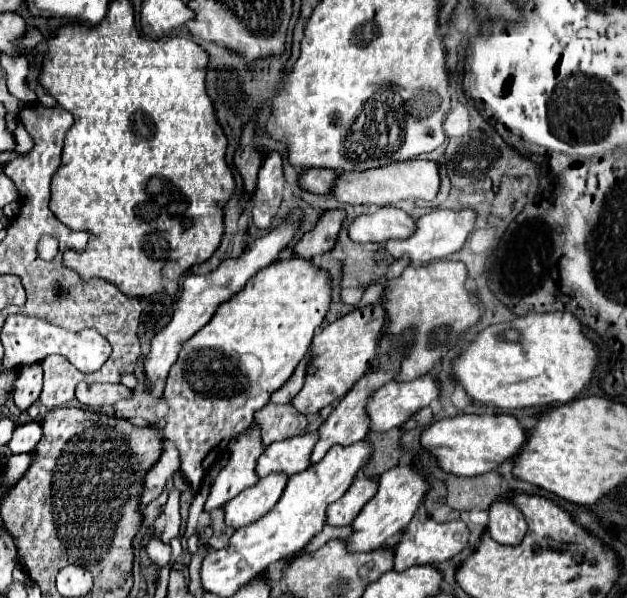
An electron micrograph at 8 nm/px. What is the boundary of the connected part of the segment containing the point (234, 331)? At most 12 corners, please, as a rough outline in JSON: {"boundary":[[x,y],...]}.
{"boundary":[[260,269],[182,345],[164,439],[194,495],[306,357],[332,277]]}

